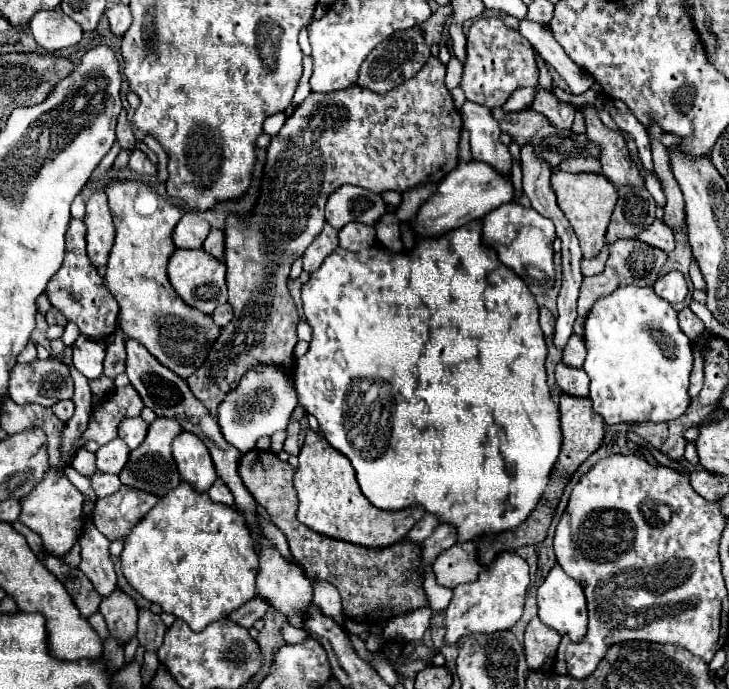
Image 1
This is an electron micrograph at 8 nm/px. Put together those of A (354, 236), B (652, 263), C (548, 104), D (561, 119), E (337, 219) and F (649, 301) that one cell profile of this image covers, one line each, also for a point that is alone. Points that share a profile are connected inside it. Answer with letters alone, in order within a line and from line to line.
A
B
C D
E
F

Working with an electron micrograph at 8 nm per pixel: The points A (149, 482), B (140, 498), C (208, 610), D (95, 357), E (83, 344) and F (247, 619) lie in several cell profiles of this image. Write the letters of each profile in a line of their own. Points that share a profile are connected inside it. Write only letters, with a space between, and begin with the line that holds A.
A
B
C
D E
F

